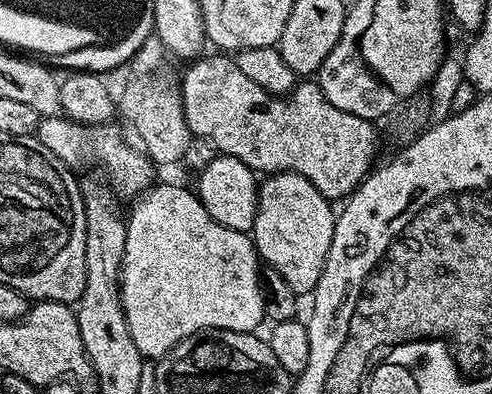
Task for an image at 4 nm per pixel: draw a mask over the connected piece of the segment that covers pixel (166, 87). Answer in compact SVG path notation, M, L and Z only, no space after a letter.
M152 33L144 44L137 49L129 62L131 80L123 87L123 96L117 99L117 111L127 122L127 127L136 135L138 146L152 164L178 164L182 155L193 144L193 136L185 121L183 96L180 88L167 76L169 52L161 37Z

